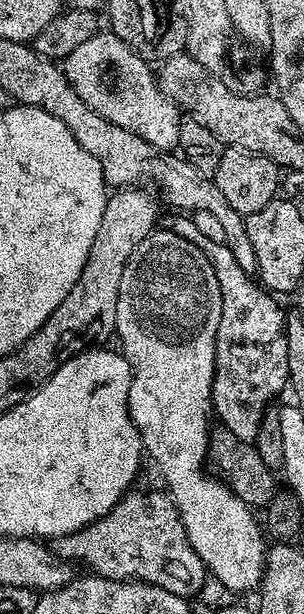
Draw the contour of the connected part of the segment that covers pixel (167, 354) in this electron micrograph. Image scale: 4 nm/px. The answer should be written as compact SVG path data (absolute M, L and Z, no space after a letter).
M155 230L147 234L136 250L132 250L132 258L128 258L124 274L120 274L120 298L116 298L116 340L122 343L120 351L130 363L137 387L138 384L142 387L142 393L139 396L137 393L130 401L130 419L138 427L145 455L154 459L166 483L165 491L184 522L188 542L204 562L207 573L231 594L253 593L262 583L262 571L266 565L268 544L264 539L263 525L259 517L258 520L254 517L257 515L250 505L236 498L227 484L208 474L206 469L206 448L210 445L212 427L216 330L220 326L221 313L222 295L216 270L212 270L212 262L204 258L195 241L186 240L169 230Z

